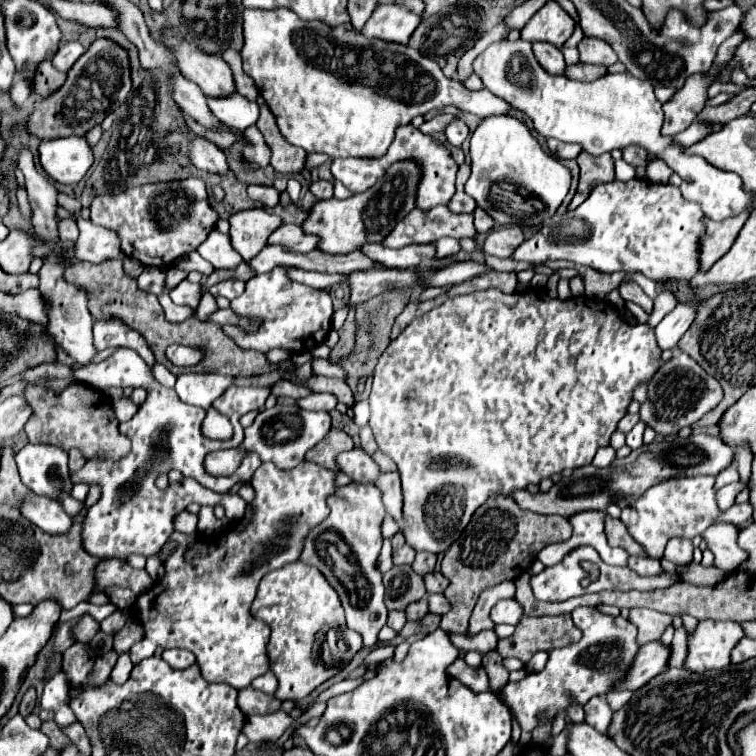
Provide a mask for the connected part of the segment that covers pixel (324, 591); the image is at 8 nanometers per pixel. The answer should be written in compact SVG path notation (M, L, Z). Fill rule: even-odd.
M301 561L265 575L251 605L251 613L271 627L267 657L269 671L273 671L279 681L273 693L279 701L299 703L349 665L353 655L361 649L361 637L345 627L345 613L335 589L317 567L309 567Z

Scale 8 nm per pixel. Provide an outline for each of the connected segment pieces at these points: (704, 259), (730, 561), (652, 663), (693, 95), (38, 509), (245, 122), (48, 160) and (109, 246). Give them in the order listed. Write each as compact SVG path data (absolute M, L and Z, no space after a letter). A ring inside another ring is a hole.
M751 207L741 211L735 217L723 219L721 223L713 223L711 219L705 219L707 233L701 243L701 271L709 271L715 261L719 261L735 243L739 231L743 229L747 217L751 215Z
M717 523L707 527L703 533L703 539L707 541L707 547L715 555L715 567L723 571L735 571L741 563L747 561L747 551L743 551L737 545L739 529L735 525Z
M661 641L647 643L645 647L639 649L639 653L637 653L631 669L627 671L625 679L621 679L617 683L617 687L613 687L611 691L619 689L619 687L621 689L631 689L631 691L639 689L649 679L653 679L655 675L665 671L667 659L669 659L669 647L667 645L661 645Z
M693 75L693 79L687 79L687 83L663 105L665 111L665 123L663 133L667 137L673 137L681 131L685 131L697 113L705 107L707 101L707 87L715 81L715 77L705 79L703 75Z
M25 495L19 505L19 513L29 519L33 525L41 527L45 533L65 533L71 527L71 517L63 511L61 503L53 503L53 499L45 499L39 495Z
M231 93L227 97L207 97L207 107L221 123L237 131L245 131L247 127L255 125L259 115L257 103L239 93Z
M57 137L41 141L39 145L41 167L57 183L79 183L93 163L93 153L85 137Z
M79 211L73 213L75 223L79 227L77 239L77 255L89 263L103 263L107 259L123 259L125 253L119 245L119 235L109 229L101 229L93 225L89 219L83 219Z

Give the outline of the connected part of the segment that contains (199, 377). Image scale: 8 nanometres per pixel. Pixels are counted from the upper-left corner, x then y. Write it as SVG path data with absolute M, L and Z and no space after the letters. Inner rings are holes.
M185 373L177 377L175 391L181 401L209 409L211 403L222 395L235 377L217 373Z

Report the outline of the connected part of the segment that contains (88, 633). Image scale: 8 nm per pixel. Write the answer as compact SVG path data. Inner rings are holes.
M83 615L81 617L81 623L73 629L73 633L75 633L75 637L77 637L79 643L85 643L87 645L95 637L97 629L99 629L99 623L91 615Z

